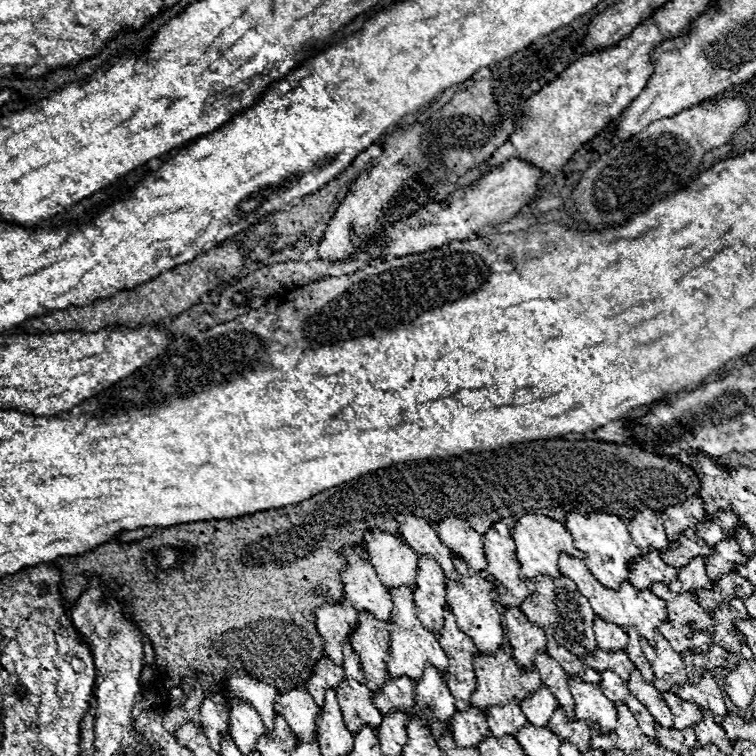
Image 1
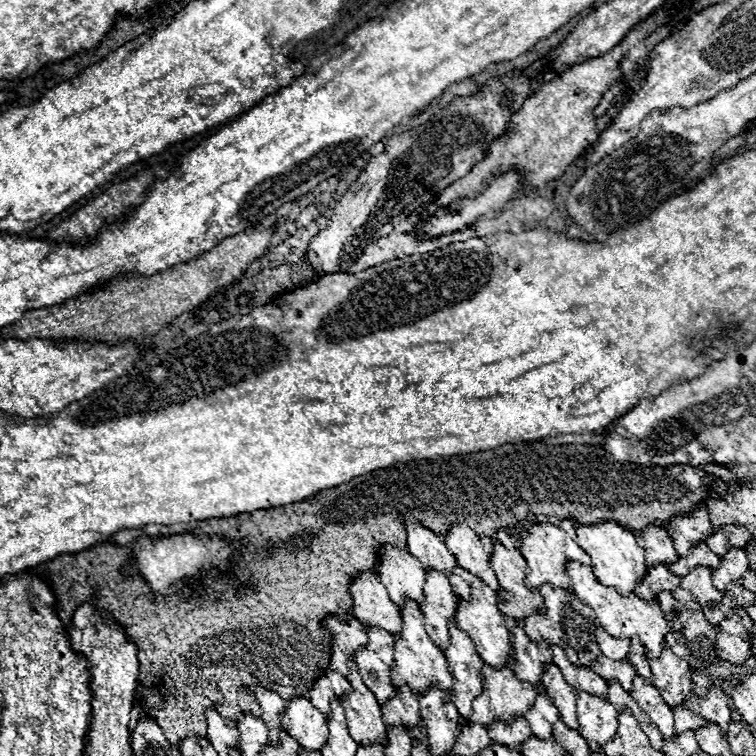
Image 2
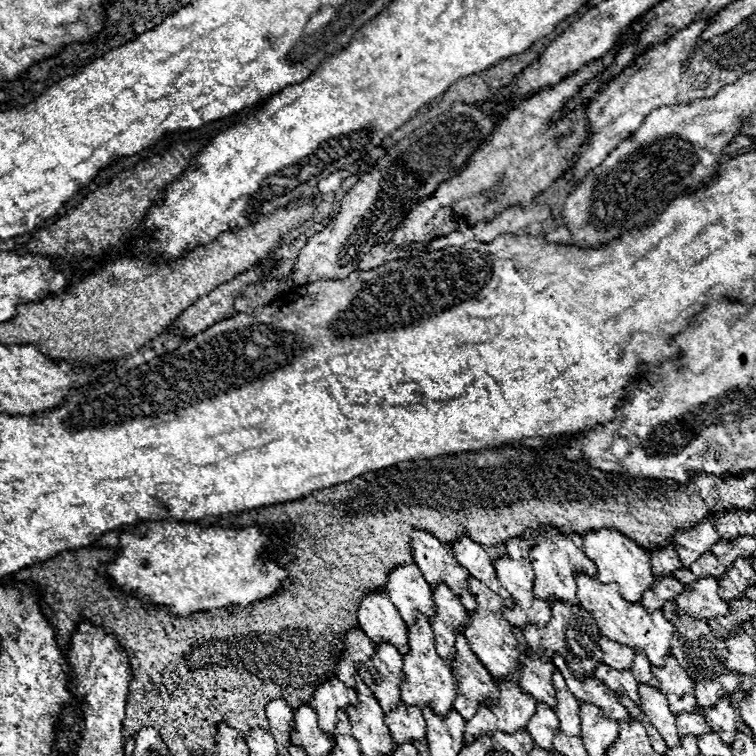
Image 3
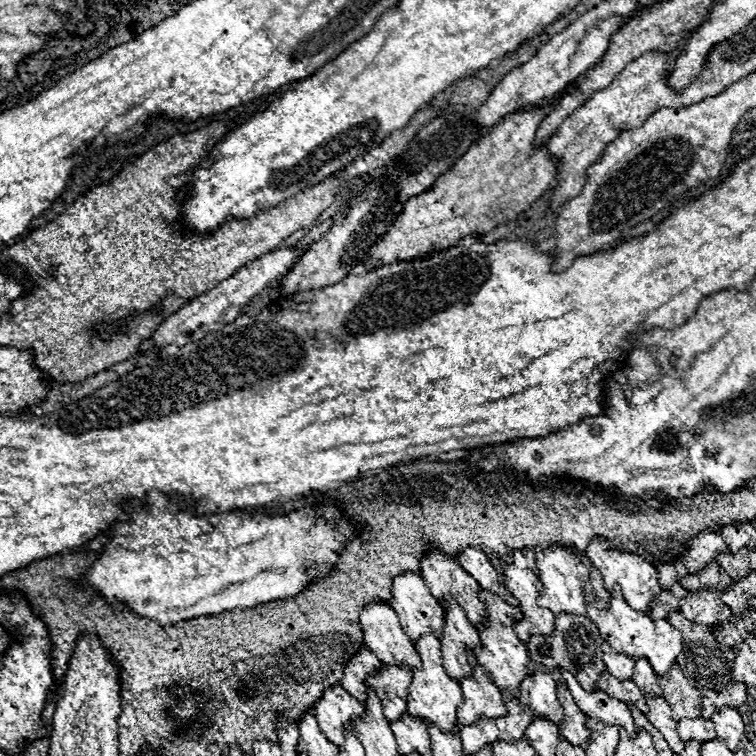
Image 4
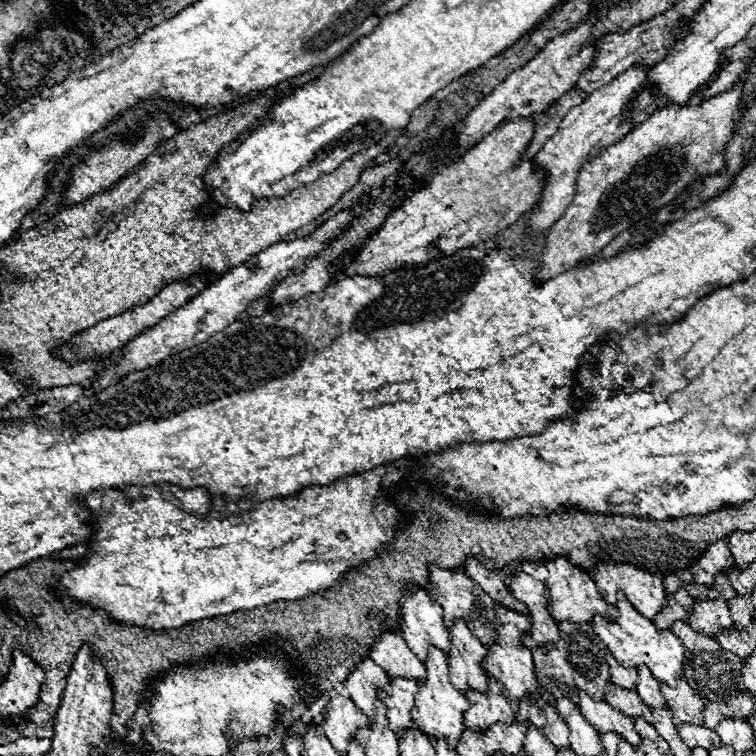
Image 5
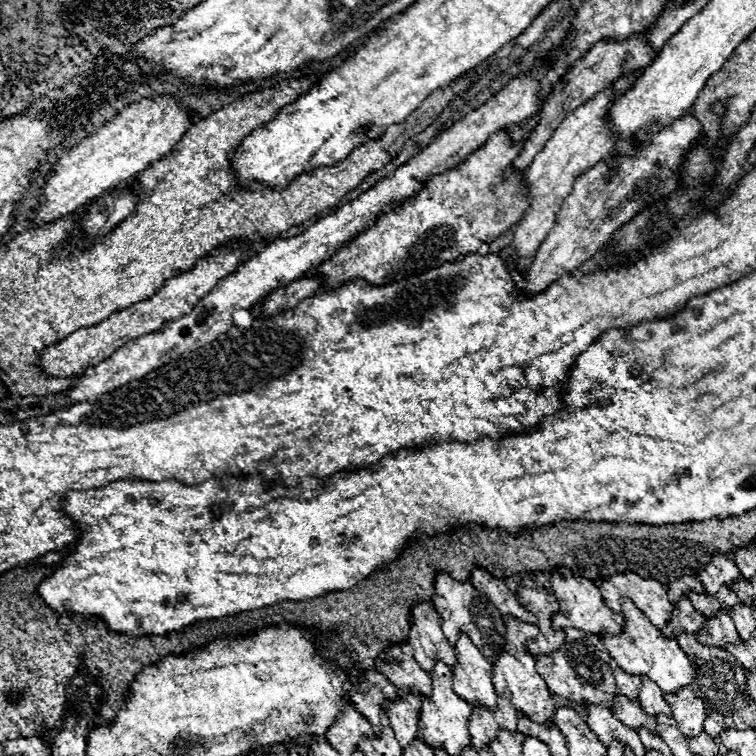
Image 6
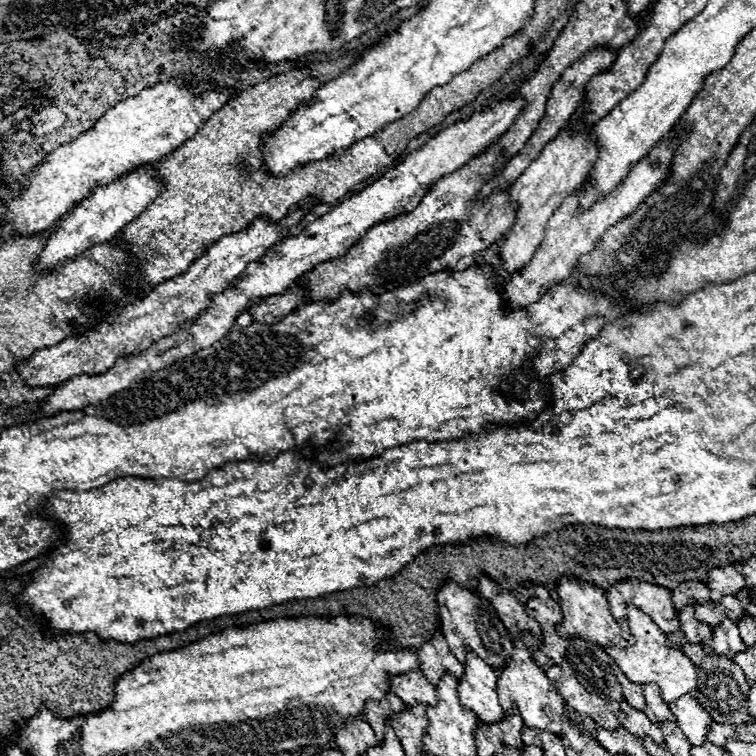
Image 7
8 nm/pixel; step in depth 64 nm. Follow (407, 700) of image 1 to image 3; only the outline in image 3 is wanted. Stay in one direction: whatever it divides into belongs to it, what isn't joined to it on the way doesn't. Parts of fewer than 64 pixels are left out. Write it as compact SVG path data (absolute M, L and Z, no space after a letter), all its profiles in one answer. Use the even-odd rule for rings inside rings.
M404 706L396 708L394 714L386 714L386 726L392 732L392 738L398 746L412 742L412 744L426 744L426 722L422 718L420 708Z

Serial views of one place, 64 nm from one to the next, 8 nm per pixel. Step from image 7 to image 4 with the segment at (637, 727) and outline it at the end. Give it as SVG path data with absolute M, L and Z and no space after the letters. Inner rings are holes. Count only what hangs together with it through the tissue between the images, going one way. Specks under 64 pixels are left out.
M604 672L602 678L600 678L600 688L614 700L622 702L622 704L632 704L636 706L642 714L648 712L648 706L646 706L646 700L640 692L640 688L630 680L630 682L620 682L616 680L612 674Z

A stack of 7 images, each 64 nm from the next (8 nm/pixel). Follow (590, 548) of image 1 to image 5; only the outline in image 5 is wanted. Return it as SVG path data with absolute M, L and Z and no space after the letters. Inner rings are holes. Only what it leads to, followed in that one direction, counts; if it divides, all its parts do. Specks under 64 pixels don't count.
M602 564L602 568L596 570L594 582L608 604L616 606L618 592L624 592L634 608L650 620L654 620L662 608L668 606L662 580L650 576L648 572L640 572L640 568L630 564Z

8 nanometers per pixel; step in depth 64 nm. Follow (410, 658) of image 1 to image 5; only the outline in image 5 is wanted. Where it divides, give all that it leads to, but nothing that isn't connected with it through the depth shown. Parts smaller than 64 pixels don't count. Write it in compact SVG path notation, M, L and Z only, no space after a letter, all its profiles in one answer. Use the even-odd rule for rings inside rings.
M430 646L428 660L426 660L426 682L418 684L418 696L414 702L414 724L432 740L448 740L450 750L456 750L466 726L464 726L464 712L468 708L468 700L464 694L456 692L456 688L450 684L450 672L448 672L448 658L444 656L442 650Z

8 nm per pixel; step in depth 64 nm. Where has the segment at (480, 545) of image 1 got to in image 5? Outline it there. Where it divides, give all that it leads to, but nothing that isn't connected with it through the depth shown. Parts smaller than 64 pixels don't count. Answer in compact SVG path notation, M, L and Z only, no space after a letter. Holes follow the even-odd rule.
M470 558L470 560L466 562L466 576L472 578L474 582L478 582L478 586L480 586L494 602L498 602L500 606L504 606L504 608L508 608L508 610L512 610L512 612L518 612L518 614L530 618L530 612L528 612L526 604L520 602L520 600L516 600L516 598L510 594L508 586L502 582L502 578L500 578L496 572L488 570L486 566L482 566L480 560Z

